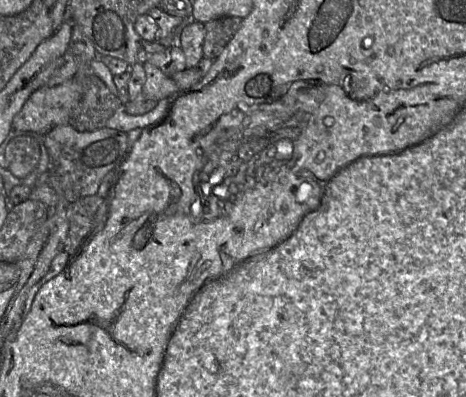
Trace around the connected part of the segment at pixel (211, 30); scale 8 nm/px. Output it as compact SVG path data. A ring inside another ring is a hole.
M219 17L204 24L203 57L214 60L224 50L242 24L240 17Z

